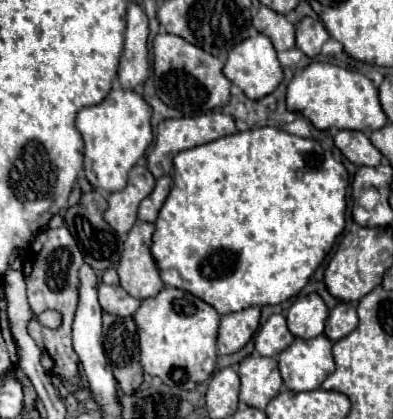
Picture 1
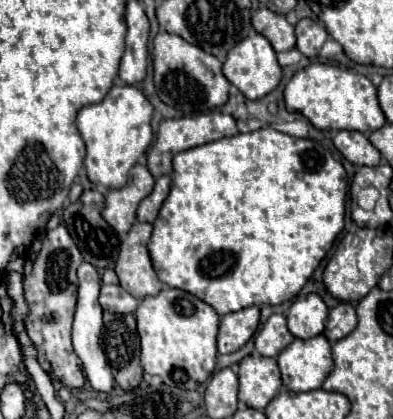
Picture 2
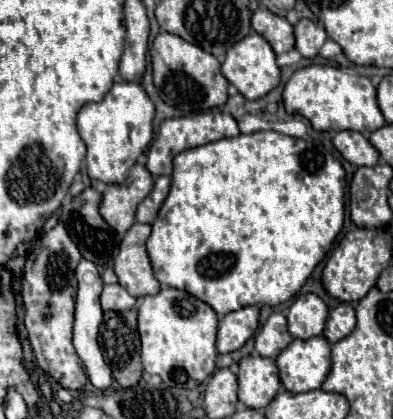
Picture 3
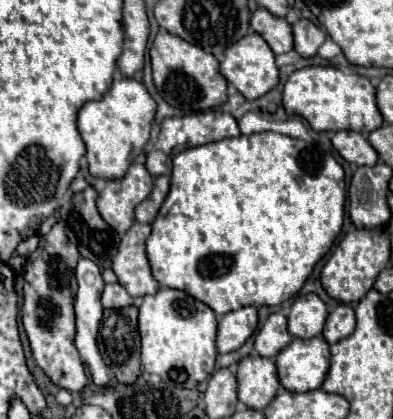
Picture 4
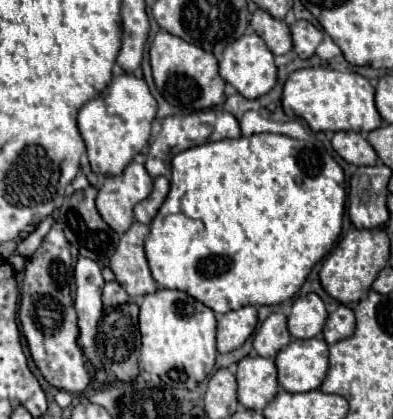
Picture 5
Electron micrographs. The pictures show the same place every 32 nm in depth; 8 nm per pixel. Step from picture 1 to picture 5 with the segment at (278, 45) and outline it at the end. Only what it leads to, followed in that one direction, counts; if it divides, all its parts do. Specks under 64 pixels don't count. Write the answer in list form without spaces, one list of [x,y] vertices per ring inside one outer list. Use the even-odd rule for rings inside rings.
[[[256,10],[252,14],[250,20],[252,30],[268,44],[270,52],[274,56],[278,54],[286,54],[292,50],[292,36],[290,36],[290,28],[284,20],[278,20],[274,16],[270,16],[266,10]]]

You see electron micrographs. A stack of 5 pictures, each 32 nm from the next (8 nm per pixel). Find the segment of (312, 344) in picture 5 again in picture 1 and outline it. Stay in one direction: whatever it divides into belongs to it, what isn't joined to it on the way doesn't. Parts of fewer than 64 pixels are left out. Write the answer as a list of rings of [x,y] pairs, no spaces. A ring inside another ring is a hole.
[[[320,334],[310,340],[296,338],[280,356],[280,372],[284,384],[294,392],[316,390],[328,374],[334,372],[332,342]]]

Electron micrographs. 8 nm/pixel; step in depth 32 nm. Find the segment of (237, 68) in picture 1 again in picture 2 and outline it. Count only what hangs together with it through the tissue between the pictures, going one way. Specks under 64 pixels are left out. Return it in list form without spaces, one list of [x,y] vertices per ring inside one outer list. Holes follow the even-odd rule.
[[[254,34],[254,36],[248,36],[244,38],[240,44],[236,44],[230,52],[228,52],[228,58],[224,62],[224,68],[222,68],[224,76],[228,78],[230,84],[234,84],[246,98],[250,100],[258,100],[262,96],[266,96],[268,92],[272,92],[280,80],[282,80],[282,68],[276,60],[276,52],[272,48],[272,44],[268,42],[266,36],[262,34]]]

